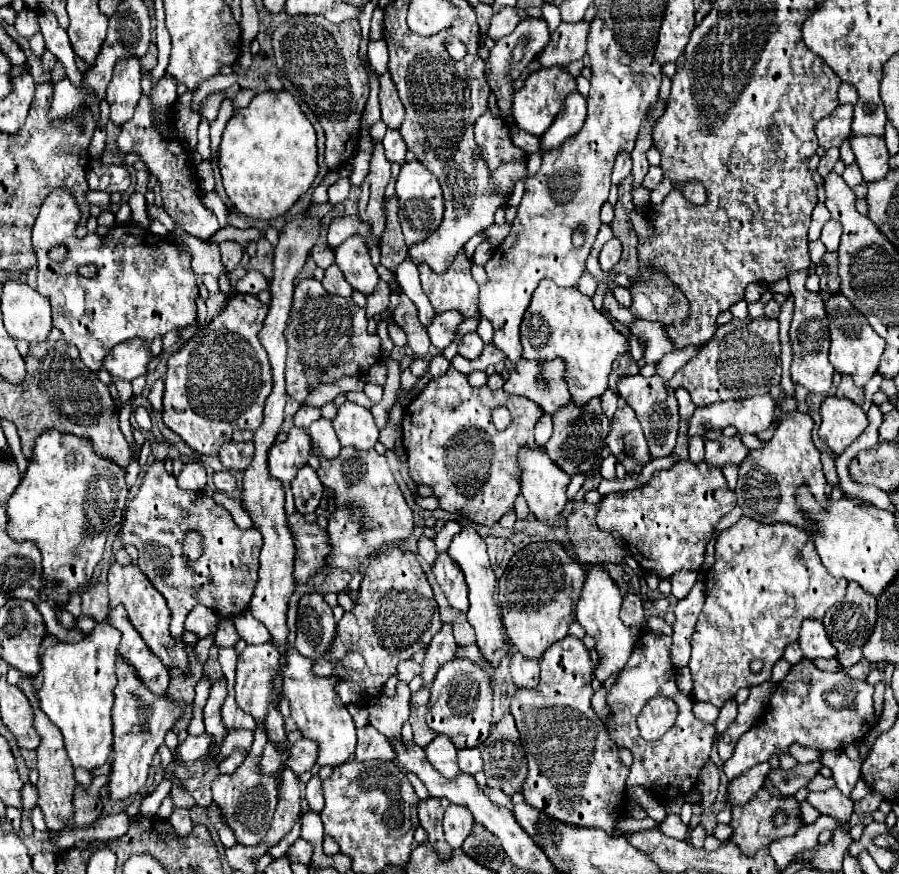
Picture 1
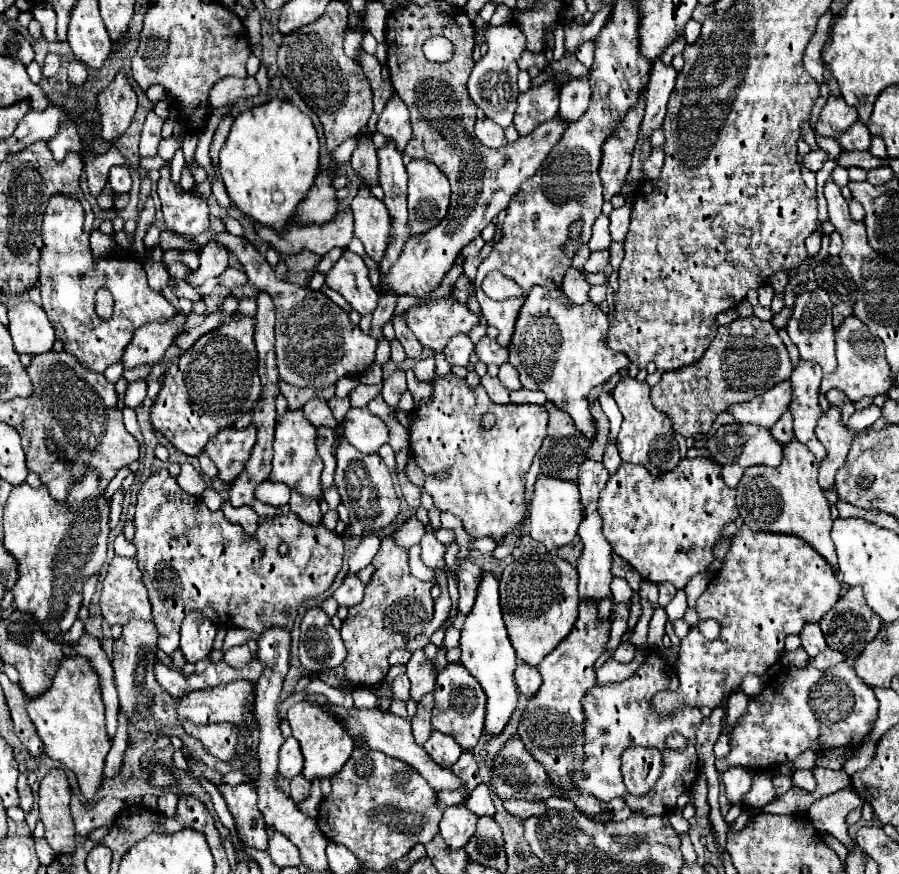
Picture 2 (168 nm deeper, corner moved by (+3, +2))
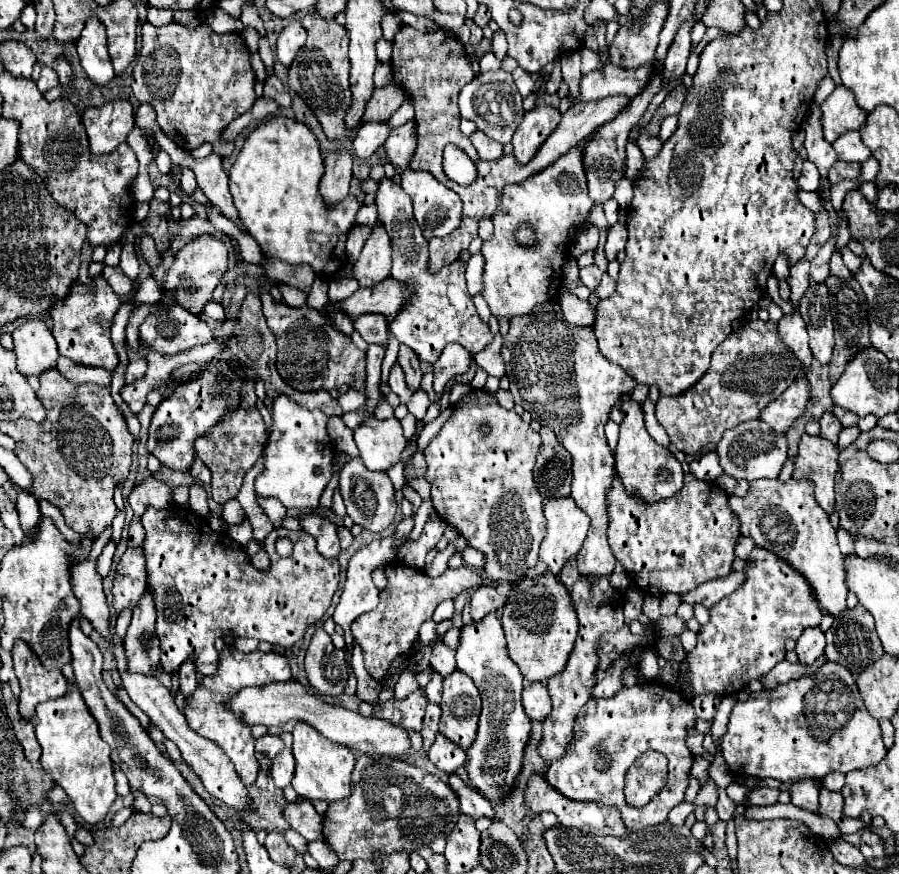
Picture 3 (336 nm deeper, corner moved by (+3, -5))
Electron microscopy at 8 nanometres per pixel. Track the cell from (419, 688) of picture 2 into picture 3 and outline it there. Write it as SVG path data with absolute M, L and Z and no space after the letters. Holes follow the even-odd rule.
M419 689L417 693L411 693L405 699L389 700L381 704L381 707L371 707L369 703L361 703L359 709L365 717L375 715L395 727L403 727L407 733L413 733L413 731L421 731L425 705L427 705L427 699Z

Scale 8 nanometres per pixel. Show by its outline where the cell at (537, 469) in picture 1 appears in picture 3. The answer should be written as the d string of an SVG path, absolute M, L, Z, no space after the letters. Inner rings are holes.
M571 497L551 499L545 503L547 535L541 543L539 559L553 575L559 575L563 565L577 557L589 529L589 519Z

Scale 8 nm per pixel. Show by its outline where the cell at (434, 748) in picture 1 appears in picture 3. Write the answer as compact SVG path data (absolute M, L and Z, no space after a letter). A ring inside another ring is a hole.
M439 733L437 739L435 739L435 743L433 743L431 749L429 749L429 759L431 759L441 771L453 773L457 767L461 767L461 765L465 763L467 755L465 755L465 751L463 751L459 745L455 745L455 743L449 741L443 733Z

